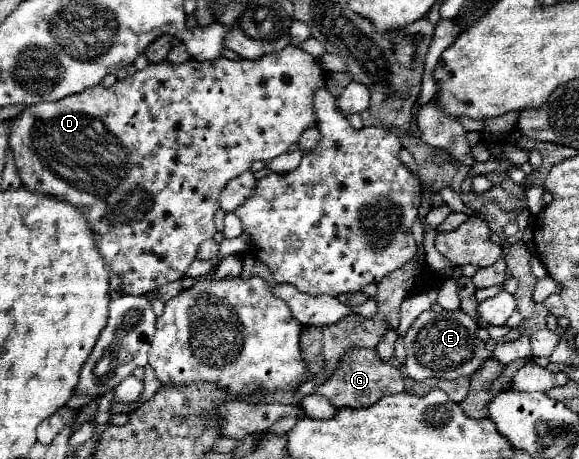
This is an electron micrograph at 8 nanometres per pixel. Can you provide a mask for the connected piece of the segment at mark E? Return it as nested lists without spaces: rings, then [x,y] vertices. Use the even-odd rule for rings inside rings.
[[[429,309],[421,313],[403,339],[407,351],[407,361],[405,361],[407,377],[423,381],[429,377],[459,379],[473,375],[487,361],[485,343],[477,337],[477,329],[479,325],[463,311]]]

